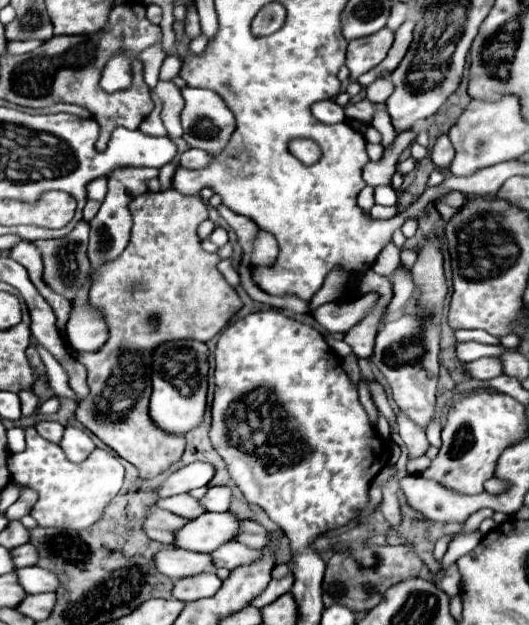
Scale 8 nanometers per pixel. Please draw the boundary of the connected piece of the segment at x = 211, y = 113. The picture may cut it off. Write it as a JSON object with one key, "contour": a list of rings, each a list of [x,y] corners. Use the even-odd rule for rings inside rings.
{"contour":[[[183,88],[183,98],[185,98],[185,108],[181,114],[183,122],[183,138],[191,148],[205,150],[207,154],[219,154],[225,146],[231,134],[235,132],[235,116],[233,112],[225,106],[225,102],[211,90],[203,88]]]}

